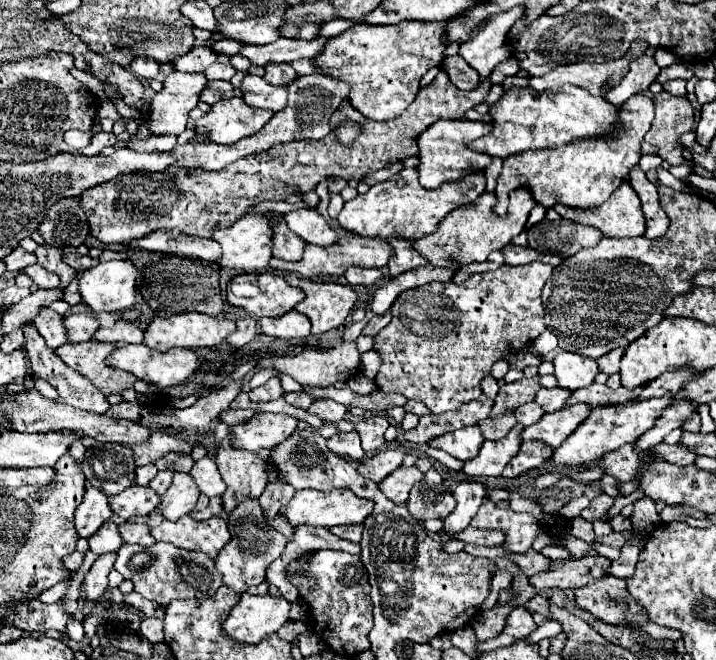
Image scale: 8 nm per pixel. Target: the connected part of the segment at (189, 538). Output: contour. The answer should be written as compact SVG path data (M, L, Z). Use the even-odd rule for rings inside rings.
M183 516L177 522L163 520L159 526L151 528L151 536L191 552L205 552L211 558L217 558L225 544L231 540L227 520L219 516L203 522L193 520L191 516Z

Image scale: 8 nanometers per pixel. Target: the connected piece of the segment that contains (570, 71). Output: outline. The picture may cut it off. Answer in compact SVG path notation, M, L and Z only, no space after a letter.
M633 40L627 54L609 60L603 64L595 62L575 62L571 66L559 66L559 70L551 70L545 76L533 76L529 80L529 88L533 90L555 90L563 84L573 84L589 90L593 96L603 96L609 88L617 86L623 76L629 72L629 64L641 58L647 50L645 40Z

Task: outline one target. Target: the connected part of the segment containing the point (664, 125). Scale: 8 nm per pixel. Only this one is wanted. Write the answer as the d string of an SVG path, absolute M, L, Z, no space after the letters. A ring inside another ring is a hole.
M659 92L653 96L655 118L651 130L645 134L645 142L659 148L658 155L672 166L685 164L681 136L693 130L695 108L687 98Z

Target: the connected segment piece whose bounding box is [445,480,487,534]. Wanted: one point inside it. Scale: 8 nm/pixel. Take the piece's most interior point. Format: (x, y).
(469, 494)

